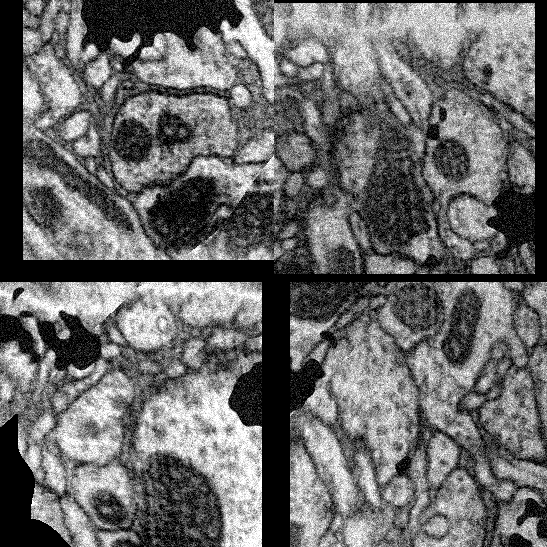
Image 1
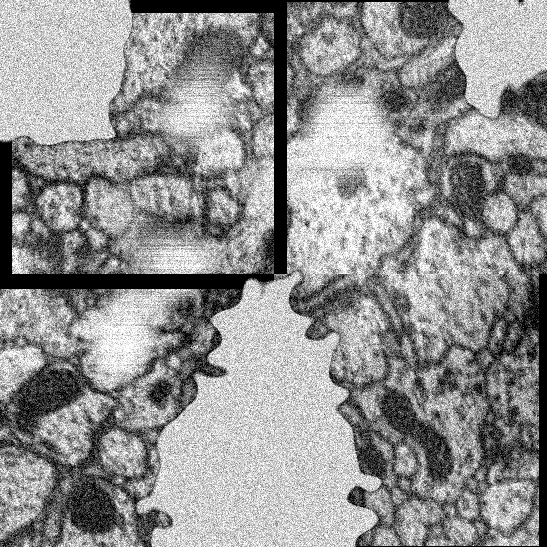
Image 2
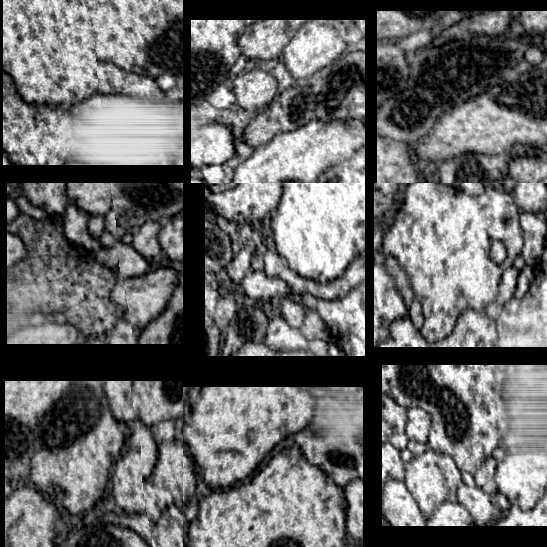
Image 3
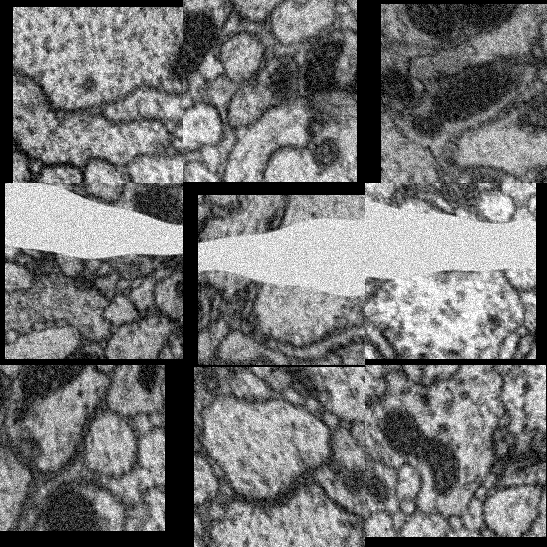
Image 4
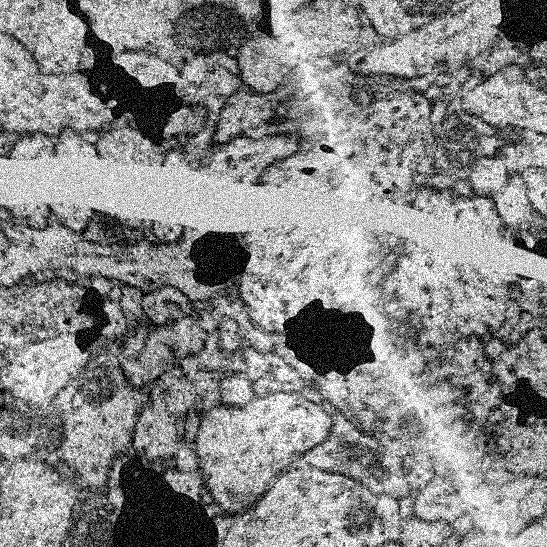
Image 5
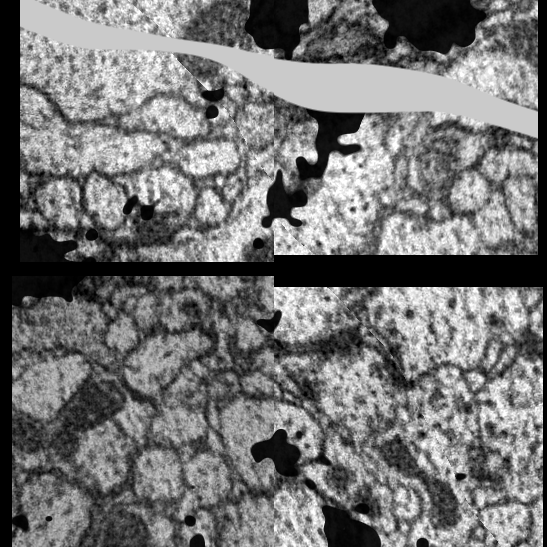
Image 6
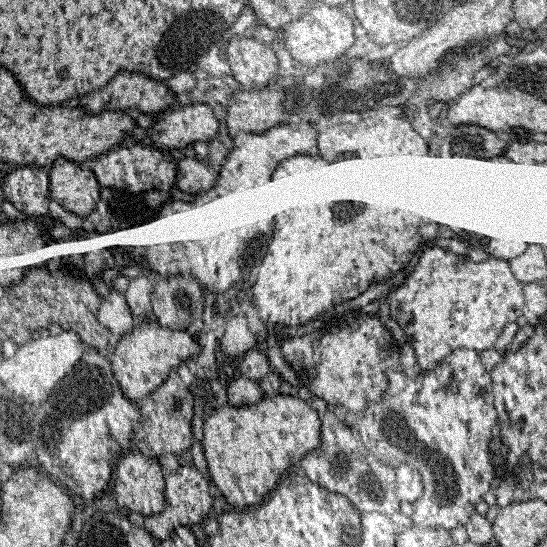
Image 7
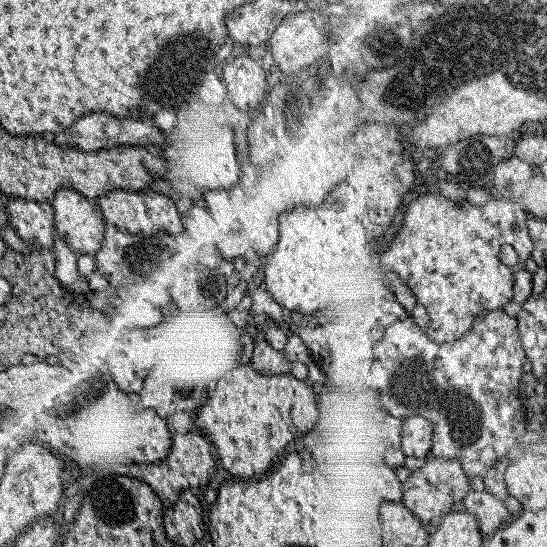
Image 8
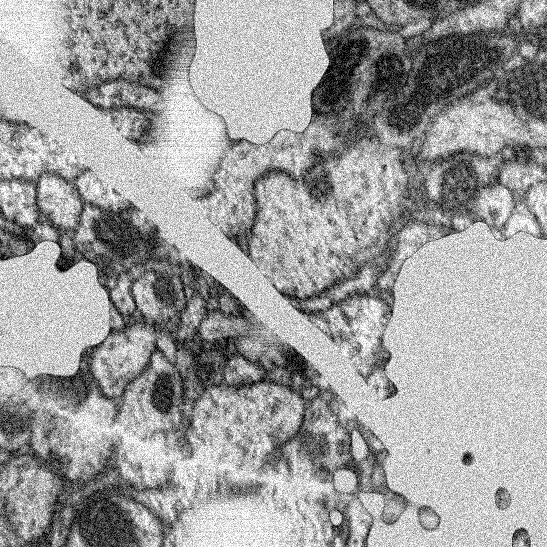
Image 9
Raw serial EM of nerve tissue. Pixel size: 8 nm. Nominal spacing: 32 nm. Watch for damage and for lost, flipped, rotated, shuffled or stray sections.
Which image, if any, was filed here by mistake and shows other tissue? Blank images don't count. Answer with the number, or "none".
1

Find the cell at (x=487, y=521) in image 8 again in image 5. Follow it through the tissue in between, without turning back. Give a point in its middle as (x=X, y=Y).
(x=479, y=546)

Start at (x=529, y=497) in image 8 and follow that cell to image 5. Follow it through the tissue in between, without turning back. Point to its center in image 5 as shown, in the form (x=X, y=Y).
(x=525, y=500)

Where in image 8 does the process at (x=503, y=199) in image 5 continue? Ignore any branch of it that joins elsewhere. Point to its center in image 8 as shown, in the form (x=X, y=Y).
(x=541, y=201)

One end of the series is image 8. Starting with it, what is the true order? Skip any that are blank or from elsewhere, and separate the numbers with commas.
8, 3, 9, 4, 2, 7, 6, 5

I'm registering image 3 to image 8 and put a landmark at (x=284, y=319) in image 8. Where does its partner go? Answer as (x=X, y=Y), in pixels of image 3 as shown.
(x=300, y=289)

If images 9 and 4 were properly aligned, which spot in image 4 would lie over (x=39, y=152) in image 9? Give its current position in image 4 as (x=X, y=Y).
(x=85, y=139)

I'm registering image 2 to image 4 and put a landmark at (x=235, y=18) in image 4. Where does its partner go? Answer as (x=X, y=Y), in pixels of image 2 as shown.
(x=261, y=44)

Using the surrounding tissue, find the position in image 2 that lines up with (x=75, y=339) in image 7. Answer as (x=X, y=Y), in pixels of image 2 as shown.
(x=39, y=350)

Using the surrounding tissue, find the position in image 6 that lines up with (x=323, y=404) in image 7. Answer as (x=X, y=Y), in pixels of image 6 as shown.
(x=325, y=420)

